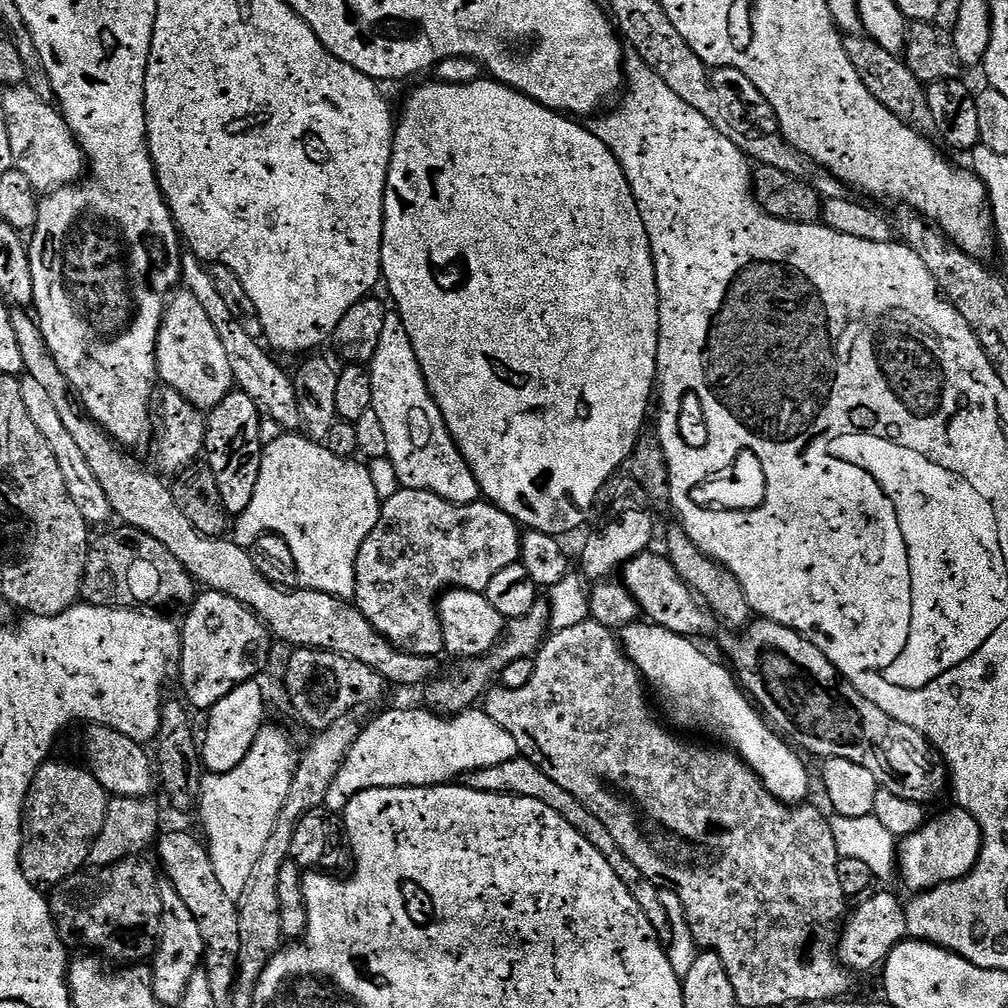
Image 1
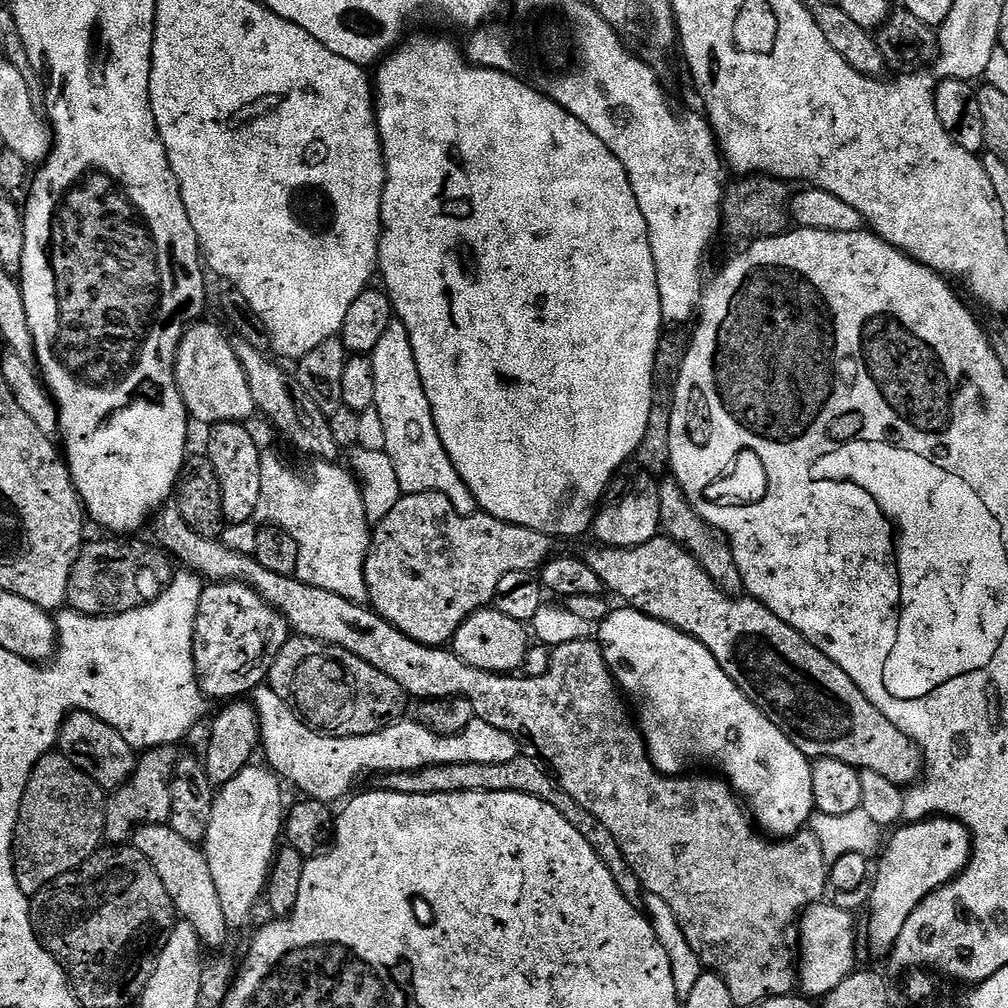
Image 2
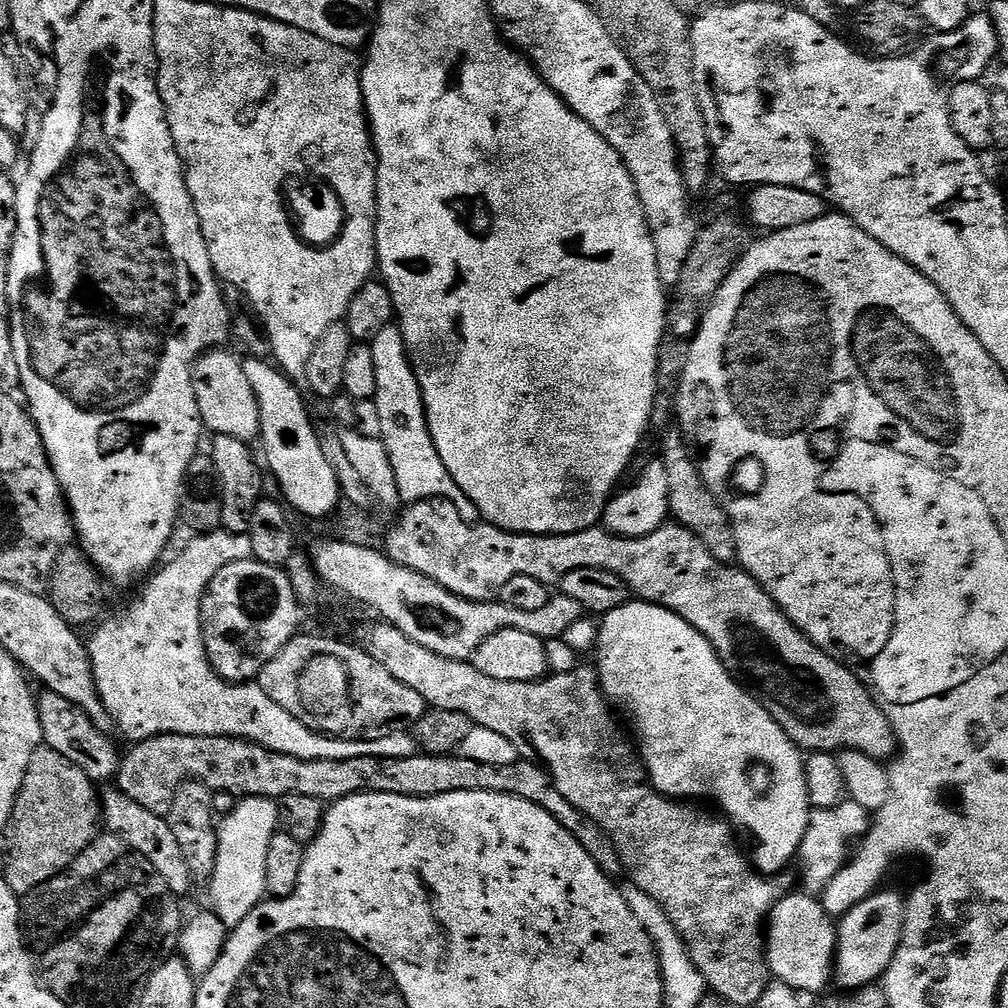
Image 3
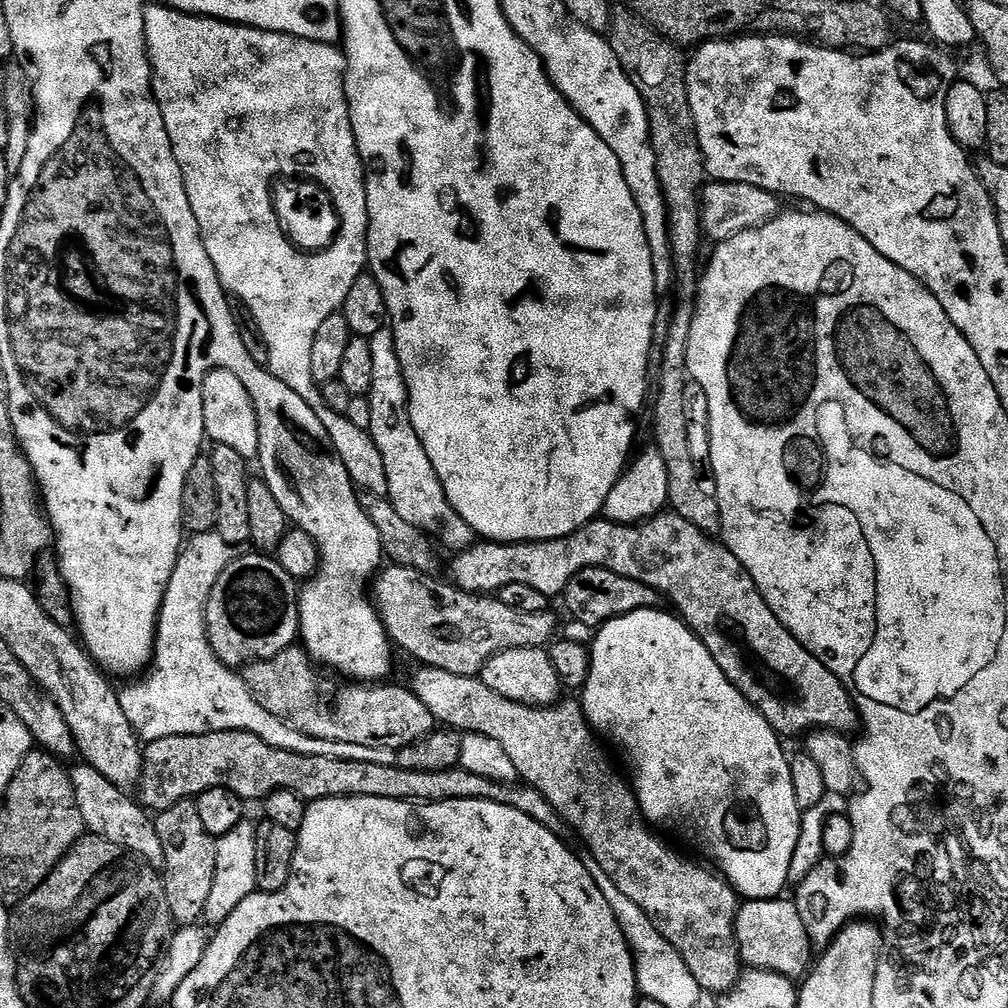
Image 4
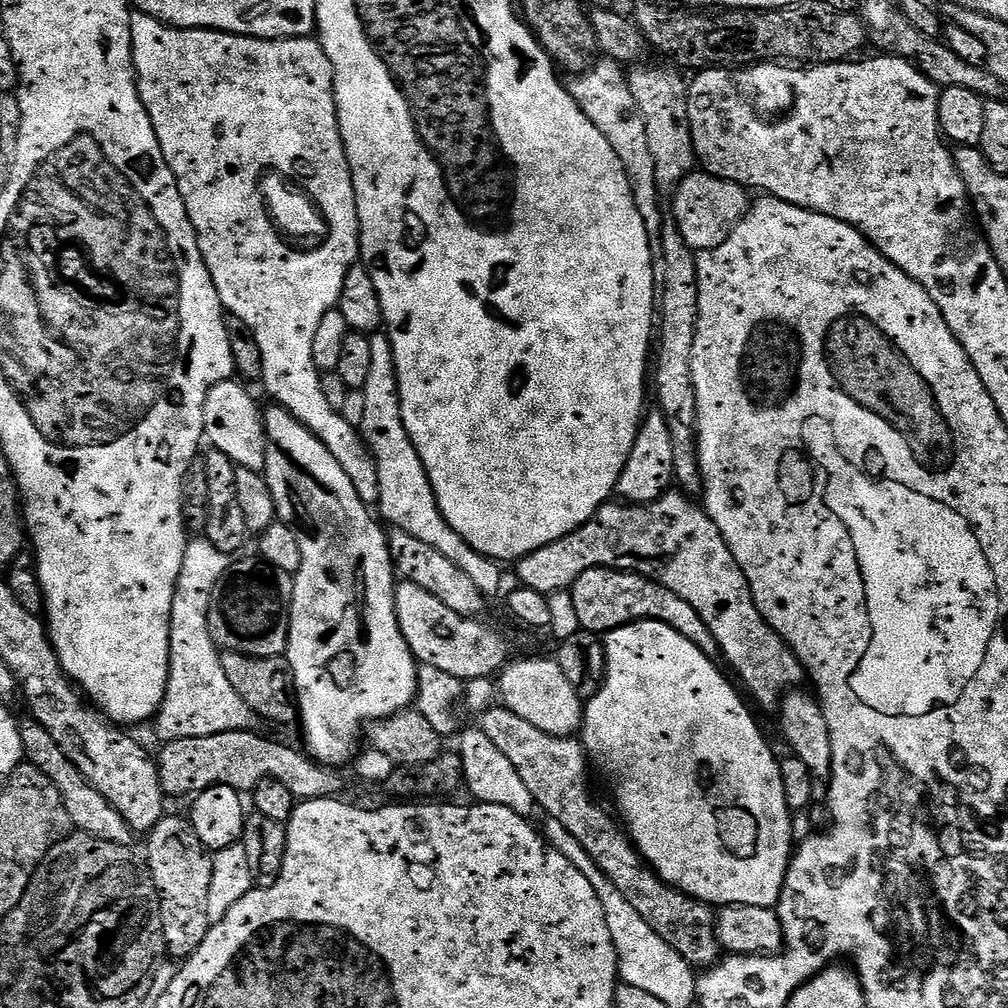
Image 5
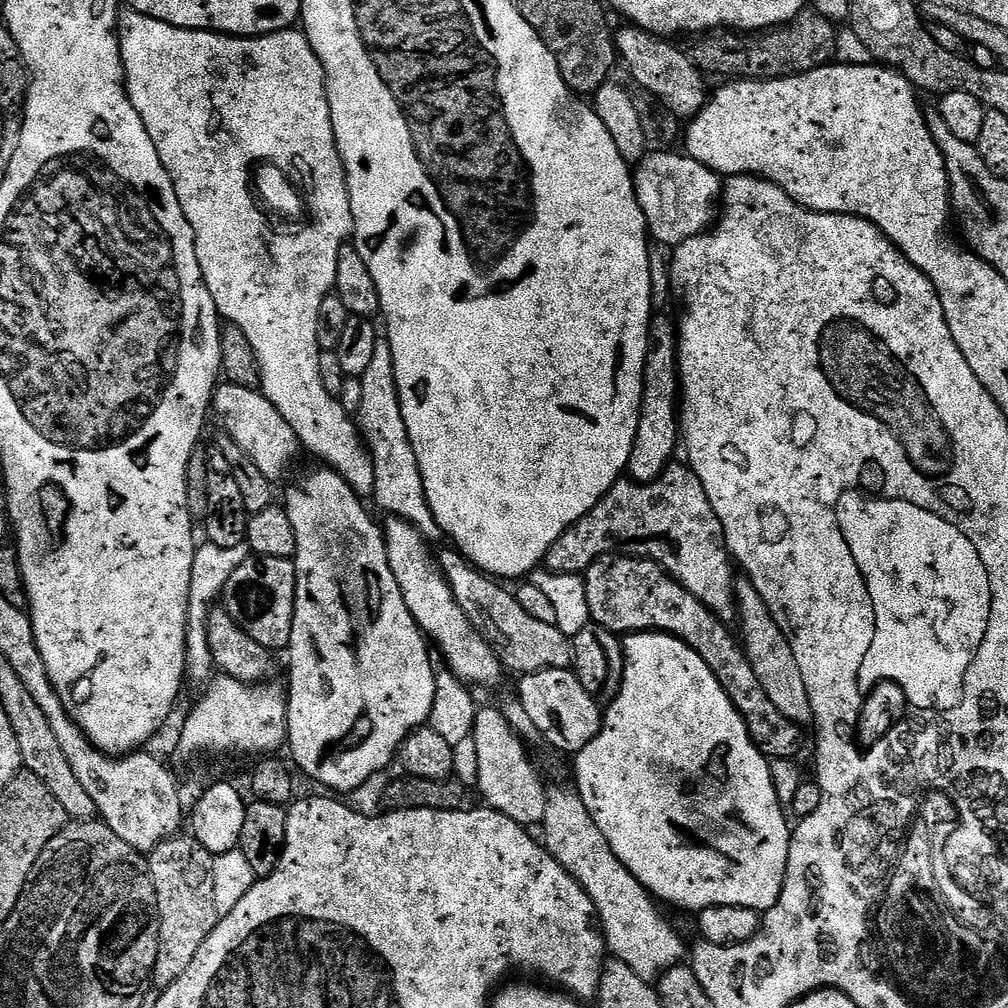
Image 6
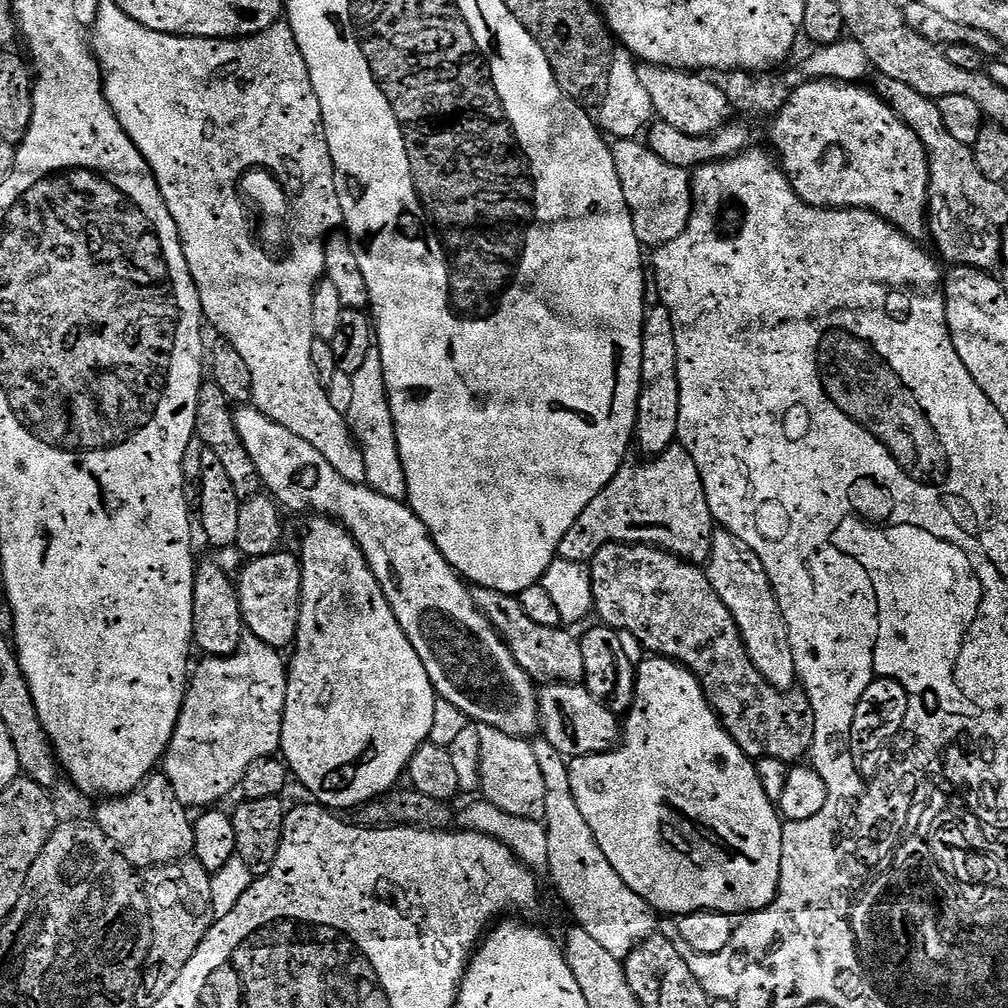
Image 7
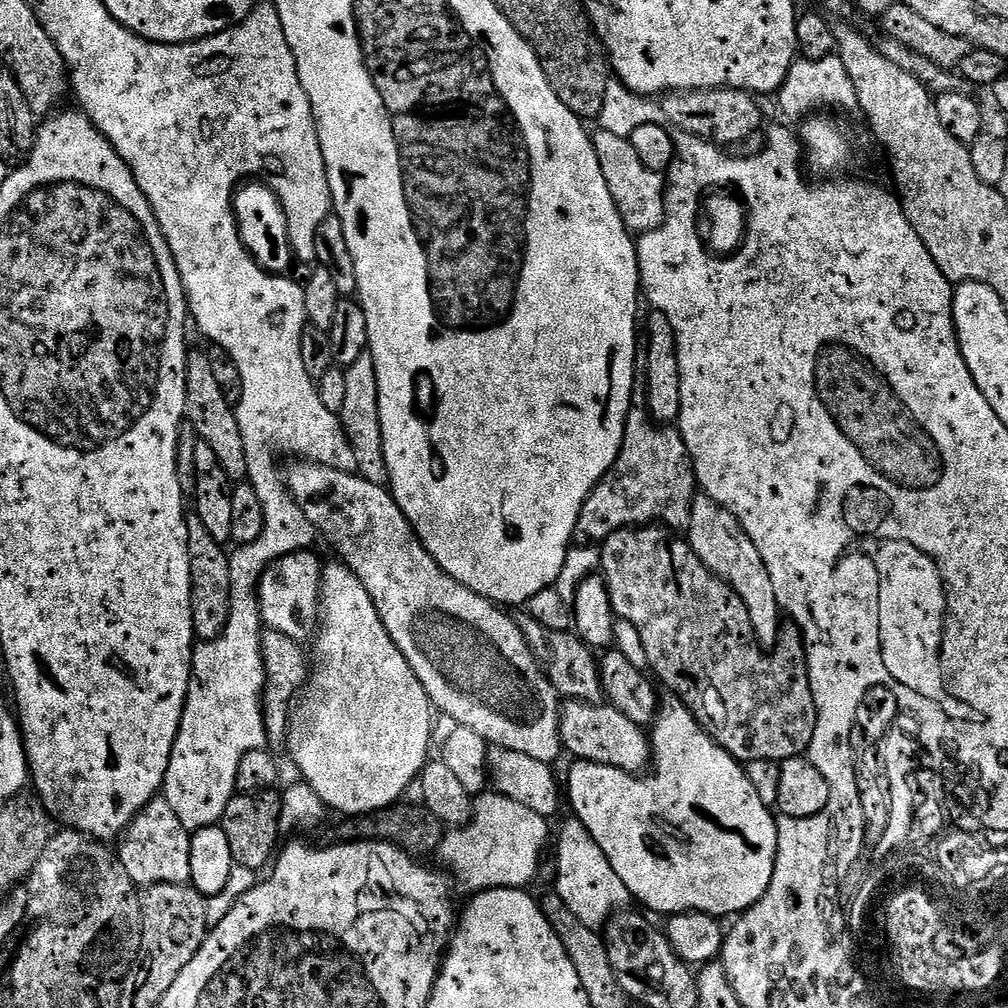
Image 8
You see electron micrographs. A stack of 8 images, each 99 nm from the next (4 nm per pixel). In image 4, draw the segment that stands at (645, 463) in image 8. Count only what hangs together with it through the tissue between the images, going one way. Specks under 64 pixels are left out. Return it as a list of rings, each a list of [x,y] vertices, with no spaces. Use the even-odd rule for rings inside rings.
[[[665,510],[643,524],[615,524],[612,520],[597,518],[577,532],[557,540],[534,540],[526,544],[477,542],[455,559],[451,583],[473,594],[496,594],[506,586],[521,584],[534,586],[534,590],[541,594],[556,598],[564,593],[570,578],[587,568],[605,568],[614,574],[634,578],[660,593],[661,597],[672,599],[671,607],[707,646],[729,682],[766,717],[777,733],[785,737],[796,736],[799,732],[811,734],[817,730],[848,734],[858,724],[858,704],[849,685],[838,679],[817,656],[802,646],[802,642],[798,642],[798,638],[794,638],[794,634],[790,634],[774,610],[770,610],[760,587],[727,544],[698,530],[694,522],[686,522],[686,518],[677,512]]]

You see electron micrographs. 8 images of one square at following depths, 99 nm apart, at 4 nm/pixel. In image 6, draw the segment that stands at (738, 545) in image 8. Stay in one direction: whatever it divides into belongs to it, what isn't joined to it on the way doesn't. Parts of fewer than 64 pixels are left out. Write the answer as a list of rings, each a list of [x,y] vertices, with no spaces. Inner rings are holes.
[[[744,576],[739,577],[733,583],[733,588],[735,590],[735,596],[736,596],[737,621],[738,621],[738,625],[740,624],[740,632],[739,632],[739,628],[738,628],[740,644],[744,650],[744,655],[746,656],[747,660],[751,664],[751,669],[754,670],[754,674],[756,674],[758,677],[758,682],[761,683],[762,688],[764,689],[764,691],[766,691],[766,696],[768,698],[770,698],[770,702],[773,702],[774,708],[776,710],[778,710],[780,713],[784,714],[784,716],[786,716],[786,718],[790,718],[790,720],[794,721],[795,724],[799,724],[801,726],[806,726],[807,725],[806,723],[810,724],[813,721],[811,694],[809,692],[807,692],[807,690],[806,690],[806,684],[803,681],[803,677],[802,677],[802,670],[799,669],[798,662],[795,661],[794,652],[790,648],[789,640],[786,639],[784,632],[778,626],[778,624],[776,622],[774,622],[773,615],[770,614],[769,607],[766,606],[764,601],[762,601],[762,596],[760,594],[758,594],[758,590],[754,590],[753,584],[749,582],[747,577],[744,577]]]

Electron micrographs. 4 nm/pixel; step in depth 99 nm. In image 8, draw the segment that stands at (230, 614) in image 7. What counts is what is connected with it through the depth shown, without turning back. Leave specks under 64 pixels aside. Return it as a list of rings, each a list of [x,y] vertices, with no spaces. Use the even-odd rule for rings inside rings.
[[[195,510],[187,513],[190,574],[192,575],[192,630],[197,641],[213,640],[226,630],[230,618],[230,562],[225,545],[219,544],[202,526]]]

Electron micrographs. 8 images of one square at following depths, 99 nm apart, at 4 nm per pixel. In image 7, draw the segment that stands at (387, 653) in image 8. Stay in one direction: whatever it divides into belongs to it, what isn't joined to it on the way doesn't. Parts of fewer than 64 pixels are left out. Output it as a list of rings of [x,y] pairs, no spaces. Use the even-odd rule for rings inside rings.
[[[316,514],[311,517],[312,520],[308,524],[308,529],[304,532],[304,541],[298,547],[298,555],[300,557],[300,569],[302,570],[302,594],[300,595],[300,617],[296,623],[296,638],[294,641],[294,649],[292,660],[290,656],[290,667],[288,668],[288,685],[286,686],[286,706],[284,707],[284,717],[282,718],[282,742],[280,743],[280,752],[285,764],[288,765],[289,773],[293,777],[300,779],[300,784],[309,792],[311,799],[317,804],[323,804],[325,808],[333,810],[341,810],[340,808],[349,808],[355,810],[363,805],[368,804],[371,800],[377,800],[385,792],[391,792],[397,787],[399,776],[407,773],[410,758],[414,758],[414,754],[422,745],[429,743],[431,727],[434,723],[434,708],[438,699],[434,686],[430,682],[430,674],[426,674],[426,666],[422,666],[422,658],[418,658],[418,653],[414,651],[414,646],[410,646],[410,638],[406,638],[406,634],[402,630],[402,626],[398,626],[398,618],[394,618],[394,610],[390,610],[390,602],[386,598],[386,594],[382,590],[382,586],[378,582],[378,578],[374,576],[374,570],[370,568],[362,550],[358,546],[358,542],[354,542],[354,538],[347,530],[336,523],[335,520],[329,520],[323,514]]]

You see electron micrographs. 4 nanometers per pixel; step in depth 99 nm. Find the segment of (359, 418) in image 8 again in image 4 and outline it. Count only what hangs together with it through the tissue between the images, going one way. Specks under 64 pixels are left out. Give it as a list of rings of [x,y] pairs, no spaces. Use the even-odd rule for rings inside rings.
[[[388,330],[374,334],[370,339],[374,354],[374,382],[368,396],[370,431],[372,440],[378,446],[378,454],[382,454],[382,462],[386,465],[386,499],[405,522],[410,522],[410,526],[431,534],[437,541],[440,539],[446,547],[453,548],[453,553],[462,553],[477,543],[478,537],[472,527],[456,513],[454,506],[450,506],[442,482],[410,422],[408,387],[398,362],[396,339]]]

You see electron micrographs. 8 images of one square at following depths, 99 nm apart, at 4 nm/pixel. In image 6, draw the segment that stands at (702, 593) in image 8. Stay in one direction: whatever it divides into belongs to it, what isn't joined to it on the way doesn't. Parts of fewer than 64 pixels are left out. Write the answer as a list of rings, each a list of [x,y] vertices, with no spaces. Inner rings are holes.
[[[613,554],[601,556],[599,560],[588,567],[588,571],[583,573],[582,577],[585,582],[586,599],[589,602],[591,623],[600,624],[617,634],[664,632],[668,636],[676,636],[682,642],[686,642],[686,646],[693,648],[702,658],[702,662],[706,662],[706,666],[710,666],[714,678],[718,678],[722,690],[726,690],[730,702],[746,722],[746,730],[758,746],[758,750],[772,760],[778,758],[791,760],[799,757],[801,725],[795,724],[794,721],[786,718],[784,714],[774,708],[773,702],[770,702],[770,698],[766,696],[766,691],[758,682],[757,675],[751,669],[751,664],[744,655],[744,650],[738,643],[733,629],[731,632],[728,629],[731,627],[725,621],[720,620],[698,598],[694,598],[694,594],[690,594],[690,590],[683,588],[666,569],[658,566],[652,560],[642,560],[638,556]]]

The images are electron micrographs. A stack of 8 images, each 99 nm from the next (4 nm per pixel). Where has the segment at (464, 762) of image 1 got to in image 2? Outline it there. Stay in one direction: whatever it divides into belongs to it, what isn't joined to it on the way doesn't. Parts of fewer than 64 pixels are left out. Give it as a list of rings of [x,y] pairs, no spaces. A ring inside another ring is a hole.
[[[257,688],[251,693],[250,700],[255,705],[260,722],[259,743],[262,745],[262,752],[264,750],[268,755],[267,767],[281,781],[288,783],[289,780],[290,783],[297,784],[304,791],[301,793],[305,797],[321,800],[329,806],[335,805],[335,800],[343,801],[353,791],[351,788],[355,786],[356,779],[367,772],[409,772],[454,762],[493,764],[510,762],[520,754],[520,744],[516,737],[477,719],[470,722],[461,736],[436,736],[412,718],[401,718],[389,728],[365,736],[325,736],[323,732],[317,732],[305,724],[286,701],[274,694],[272,688]]]

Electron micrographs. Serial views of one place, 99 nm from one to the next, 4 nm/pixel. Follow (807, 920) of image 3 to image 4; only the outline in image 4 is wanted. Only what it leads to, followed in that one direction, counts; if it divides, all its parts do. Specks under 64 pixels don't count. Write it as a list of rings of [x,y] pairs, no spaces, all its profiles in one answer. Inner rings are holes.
[[[777,898],[775,900],[744,900],[736,915],[736,941],[740,946],[740,959],[749,969],[761,972],[777,972],[789,978],[803,977],[814,964],[814,945],[808,931],[806,922],[798,910],[795,899]]]

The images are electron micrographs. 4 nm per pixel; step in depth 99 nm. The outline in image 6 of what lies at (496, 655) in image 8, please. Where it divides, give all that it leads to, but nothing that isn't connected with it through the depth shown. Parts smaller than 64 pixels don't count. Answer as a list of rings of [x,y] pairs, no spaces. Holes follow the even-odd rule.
[[[221,383],[212,394],[211,411],[220,419],[224,427],[221,429],[234,442],[238,442],[238,446],[242,446],[250,462],[254,462],[254,466],[258,466],[258,470],[262,470],[268,480],[279,481],[279,476],[295,462],[296,455],[302,452],[300,439],[294,434],[290,422],[286,422],[286,418],[282,418],[276,407],[257,389]],[[392,518],[387,522],[389,524],[385,523],[382,531],[386,542],[386,550],[388,551],[390,570],[394,570],[394,578],[402,590],[402,598],[406,602],[414,622],[434,645],[435,651],[437,653],[440,651],[444,655],[444,660],[448,663],[445,664],[447,671],[455,675],[461,683],[471,686],[473,689],[496,687],[496,689],[499,689],[501,687],[500,679],[506,676],[505,669],[502,667],[499,658],[496,657],[496,652],[492,649],[491,644],[484,639],[484,635],[472,625],[470,618],[466,618],[466,614],[462,614],[462,608],[458,606],[452,591],[444,581],[443,572],[434,563],[434,556],[428,553],[429,541],[415,526],[407,524],[404,520]]]

